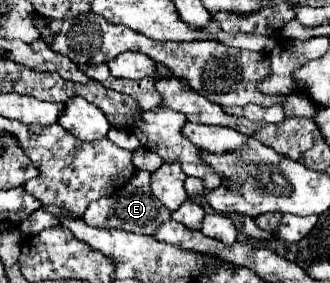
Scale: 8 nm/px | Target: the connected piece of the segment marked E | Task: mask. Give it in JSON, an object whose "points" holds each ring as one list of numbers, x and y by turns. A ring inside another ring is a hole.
{"points":[[137,170,131,178,131,182,127,182,127,188,123,192,117,194,109,194,99,198,97,202,91,202,91,206,87,206,83,220,89,226,101,226,101,228,121,228,127,232,135,232,135,234,153,234,155,228,171,218,171,212,151,194,149,188,149,172,141,172]]}

